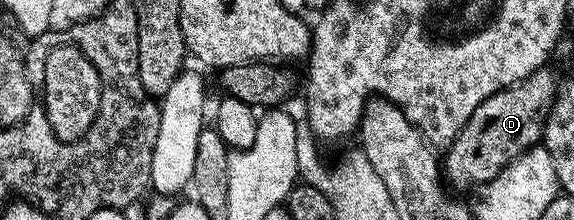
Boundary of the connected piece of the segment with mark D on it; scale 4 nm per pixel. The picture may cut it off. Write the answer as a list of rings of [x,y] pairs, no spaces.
[[[545,66],[534,70],[534,74],[525,80],[519,80],[486,98],[486,102],[482,102],[482,106],[470,114],[466,126],[462,126],[442,156],[442,172],[449,185],[452,183],[460,192],[467,188],[479,189],[524,152],[541,143],[544,123],[548,121],[558,95],[558,79],[550,69]]]

